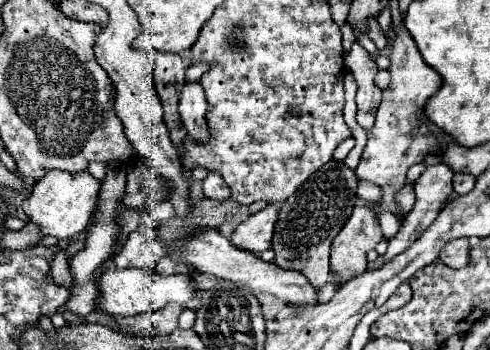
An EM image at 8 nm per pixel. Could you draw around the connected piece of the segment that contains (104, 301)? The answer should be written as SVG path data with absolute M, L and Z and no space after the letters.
M114 269L102 273L98 279L98 307L110 315L140 315L140 313L150 313L166 303L182 303L186 305L194 295L194 279L190 275L158 275L156 271L146 271L146 269Z

